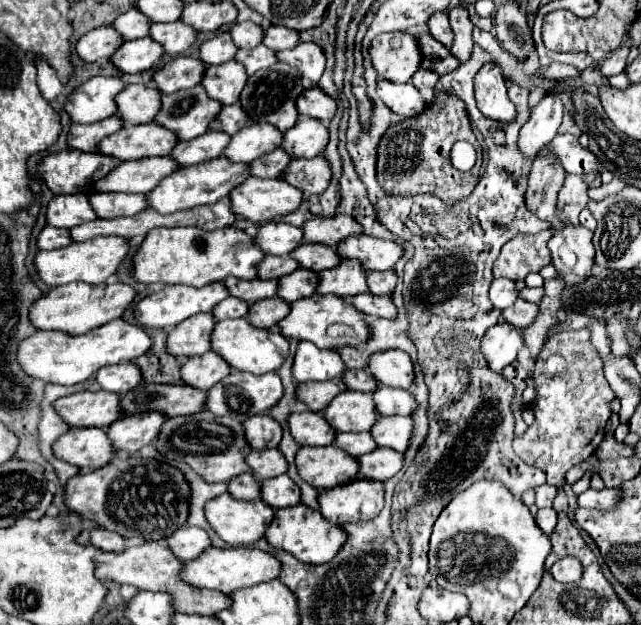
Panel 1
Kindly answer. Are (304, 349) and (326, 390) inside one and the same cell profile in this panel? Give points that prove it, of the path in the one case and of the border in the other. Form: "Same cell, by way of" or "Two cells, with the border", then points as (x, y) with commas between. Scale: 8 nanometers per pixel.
Two cells, with the border (295, 383), (305, 384), (308, 382), (328, 381), (329, 379), (334, 379), (335, 377), (341, 378)

